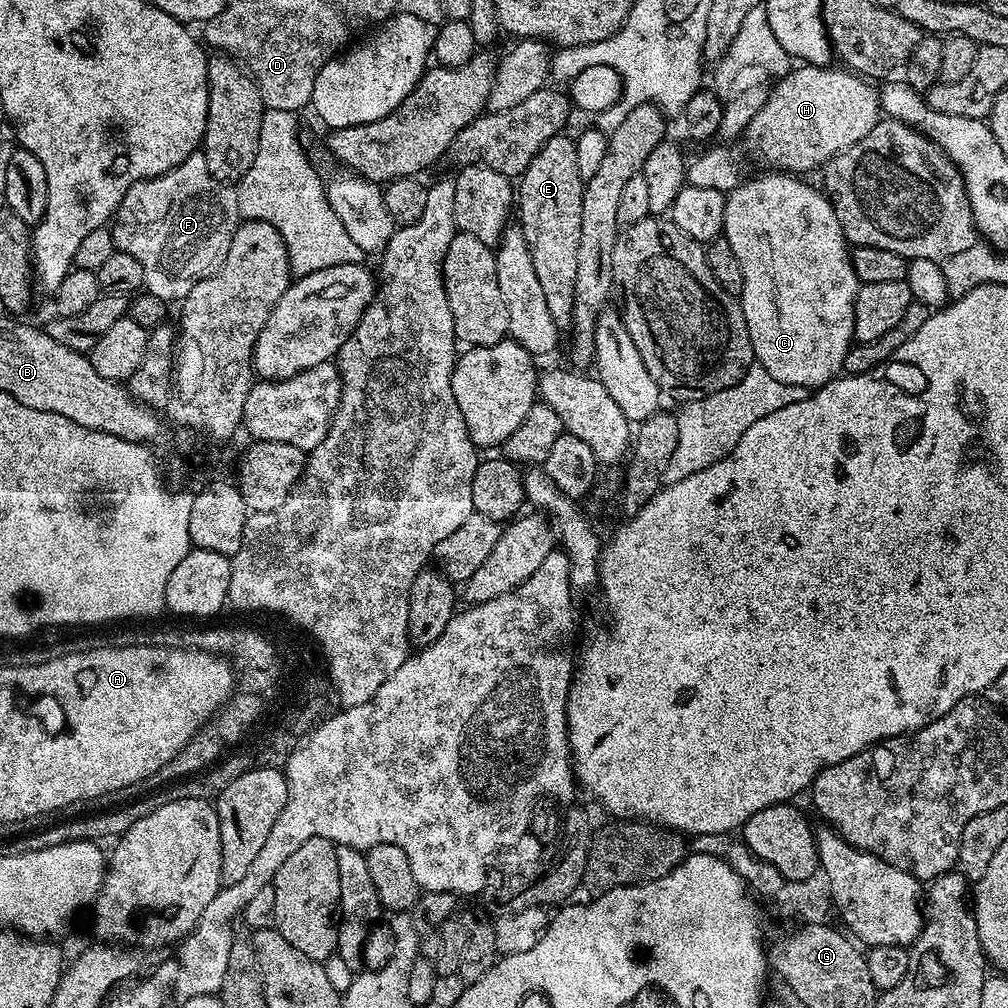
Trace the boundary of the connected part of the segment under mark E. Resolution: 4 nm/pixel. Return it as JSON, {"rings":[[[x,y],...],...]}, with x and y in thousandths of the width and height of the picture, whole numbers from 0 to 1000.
{"rings":[[[563,133],[546,137],[534,153],[522,165],[522,169],[514,177],[514,193],[510,198],[511,209],[516,209],[514,225],[518,228],[520,239],[526,252],[526,260],[530,264],[530,272],[538,283],[538,298],[542,300],[542,308],[546,308],[546,315],[550,315],[552,324],[563,327],[567,324],[567,309],[569,308],[569,280],[573,276],[573,236],[577,236],[577,192],[579,178],[573,169],[573,149],[571,140]]]}

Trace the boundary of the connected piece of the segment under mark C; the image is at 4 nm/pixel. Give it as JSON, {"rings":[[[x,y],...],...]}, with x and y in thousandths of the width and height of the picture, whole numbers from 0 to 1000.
{"rings":[[[773,169],[763,170],[762,175],[750,175],[747,179],[739,178],[727,190],[720,194],[720,212],[718,213],[717,233],[724,240],[728,252],[732,252],[732,261],[736,264],[736,292],[734,307],[740,315],[740,327],[744,327],[744,343],[749,360],[757,363],[764,375],[772,375],[772,379],[780,379],[784,383],[796,383],[803,387],[814,385],[837,369],[837,356],[847,340],[845,323],[847,321],[847,300],[853,287],[853,277],[847,272],[843,243],[837,234],[835,224],[831,220],[831,212],[827,212],[827,204],[820,193],[813,186],[801,183],[801,178],[790,173],[779,173]]]}

